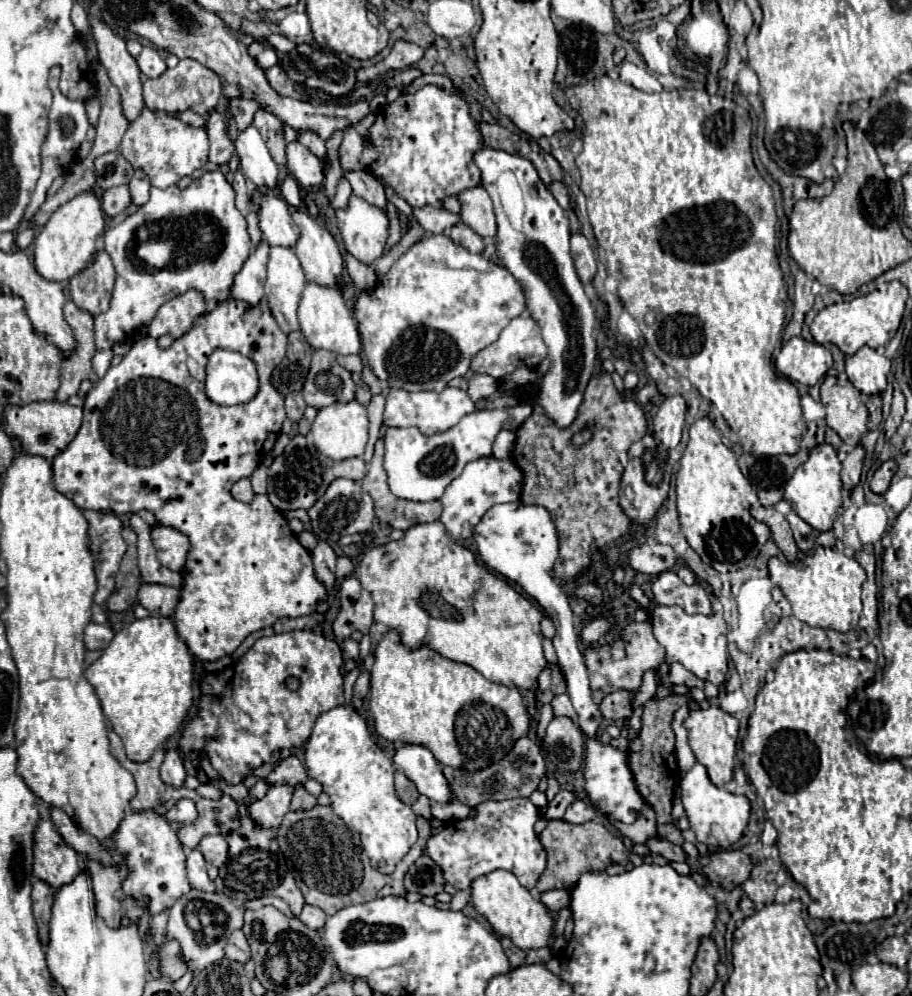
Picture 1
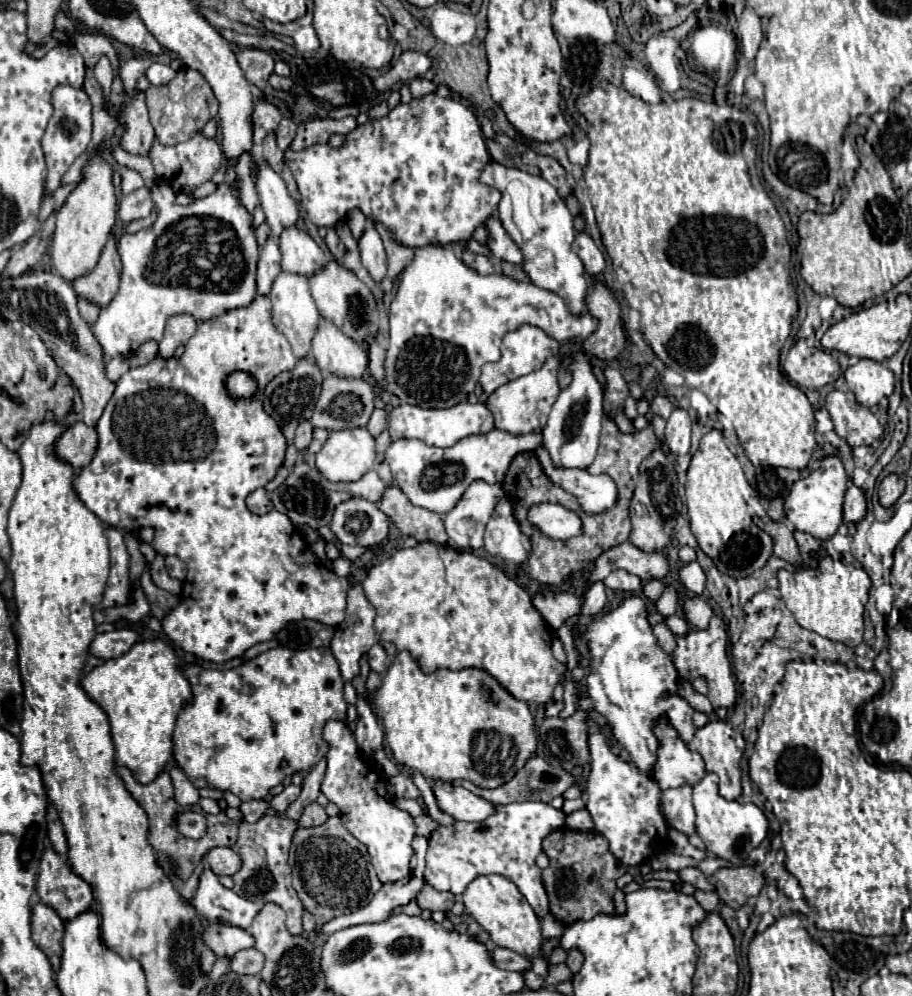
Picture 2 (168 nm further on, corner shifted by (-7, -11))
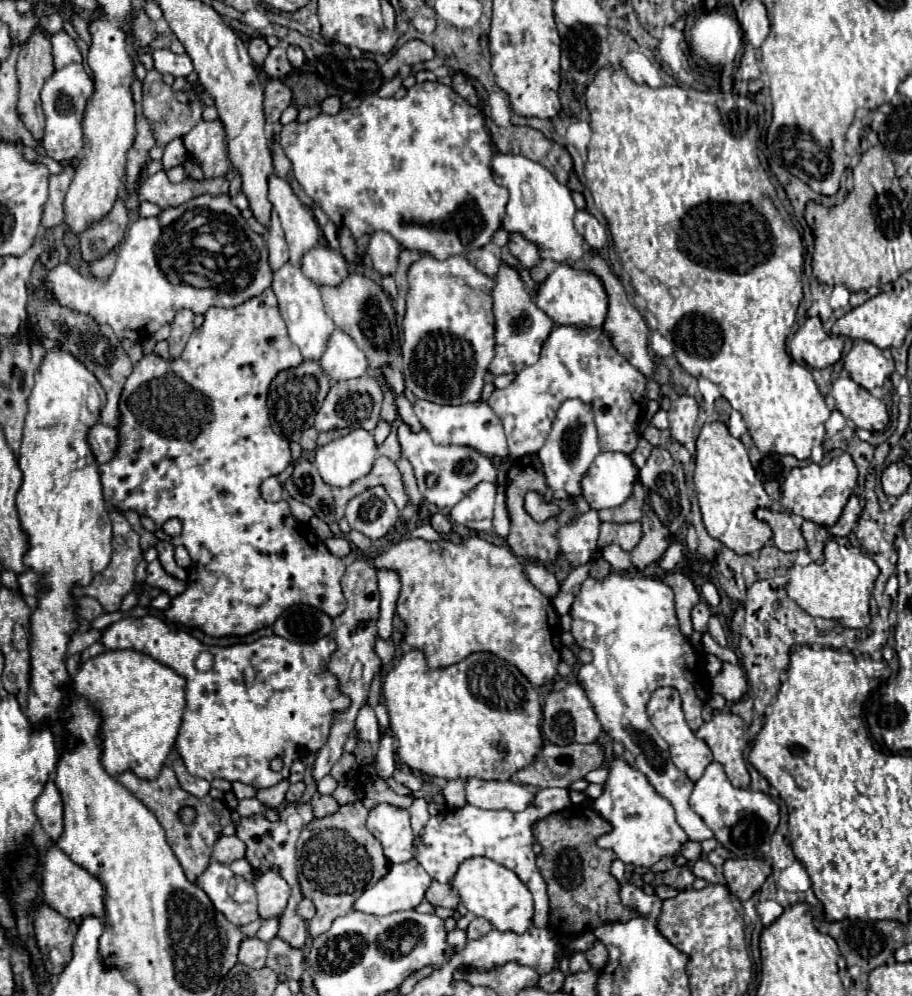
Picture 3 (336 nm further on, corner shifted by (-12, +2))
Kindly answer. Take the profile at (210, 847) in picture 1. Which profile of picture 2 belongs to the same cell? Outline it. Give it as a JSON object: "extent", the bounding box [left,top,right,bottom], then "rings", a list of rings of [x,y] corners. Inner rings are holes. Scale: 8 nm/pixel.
{"extent":[206,847,242,875],"rings":[[[214,847],[206,853],[206,861],[216,875],[234,875],[242,861],[232,847]]]}

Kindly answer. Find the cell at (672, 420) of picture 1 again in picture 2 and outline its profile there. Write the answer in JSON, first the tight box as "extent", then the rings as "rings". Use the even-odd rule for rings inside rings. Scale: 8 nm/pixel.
{"extent":[666,409,690,455],"rings":[[[674,409],[666,423],[666,447],[674,455],[686,455],[690,449],[690,415],[684,409]]]}

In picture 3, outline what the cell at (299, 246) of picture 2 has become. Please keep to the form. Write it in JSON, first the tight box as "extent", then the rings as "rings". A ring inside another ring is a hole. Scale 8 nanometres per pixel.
{"extent":[301,246,349,286],"rings":[[[317,246],[309,254],[305,254],[301,270],[309,280],[315,280],[315,284],[319,286],[341,284],[349,274],[343,254],[325,246]]]}

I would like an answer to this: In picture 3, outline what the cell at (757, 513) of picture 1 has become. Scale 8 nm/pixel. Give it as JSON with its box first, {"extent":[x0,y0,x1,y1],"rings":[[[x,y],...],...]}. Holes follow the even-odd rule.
{"extent":[757,508,805,552],"rings":[[[759,508],[757,518],[767,522],[773,530],[773,542],[779,550],[783,552],[797,552],[797,550],[805,550],[805,538],[801,534],[801,530],[793,524],[791,514],[789,512],[773,512],[767,508]]]}

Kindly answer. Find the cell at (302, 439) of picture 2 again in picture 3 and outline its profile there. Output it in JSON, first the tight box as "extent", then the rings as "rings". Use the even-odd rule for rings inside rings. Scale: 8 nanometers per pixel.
{"extent":[299,428,317,452],"rings":[[[315,428],[305,430],[303,436],[301,436],[301,442],[299,442],[299,444],[303,446],[305,452],[313,452],[313,450],[317,448],[317,430],[315,430]]]}

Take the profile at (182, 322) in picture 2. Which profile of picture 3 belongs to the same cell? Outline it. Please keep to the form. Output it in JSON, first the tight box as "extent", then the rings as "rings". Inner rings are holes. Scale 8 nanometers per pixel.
{"extent":[167,310,193,358],"rings":[[[179,310],[173,324],[171,324],[171,336],[167,338],[169,342],[169,354],[171,358],[179,358],[179,354],[183,352],[193,328],[193,312],[191,310]]]}

